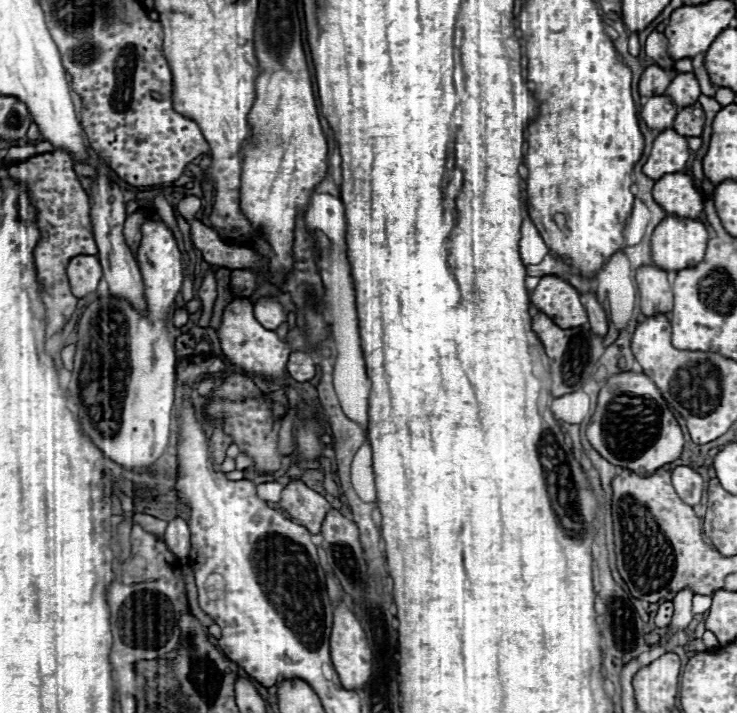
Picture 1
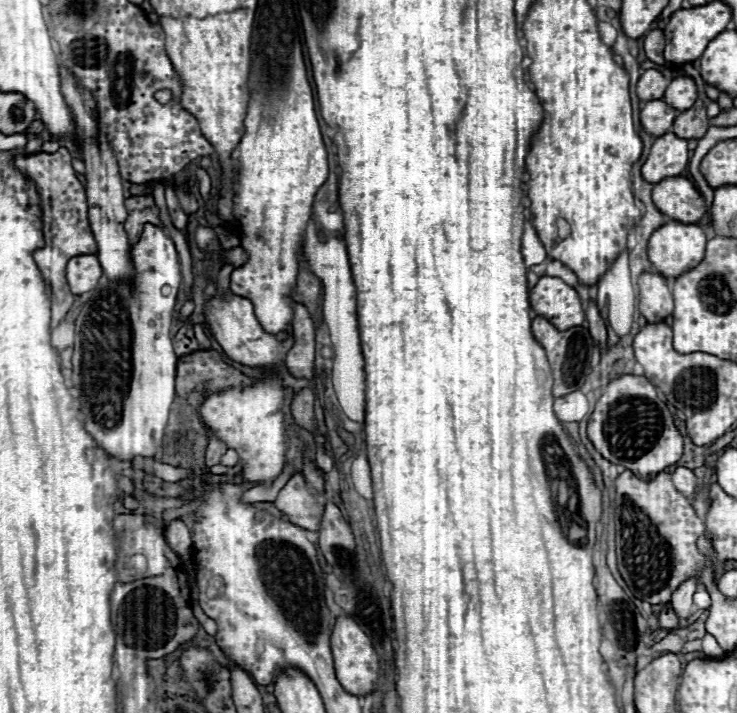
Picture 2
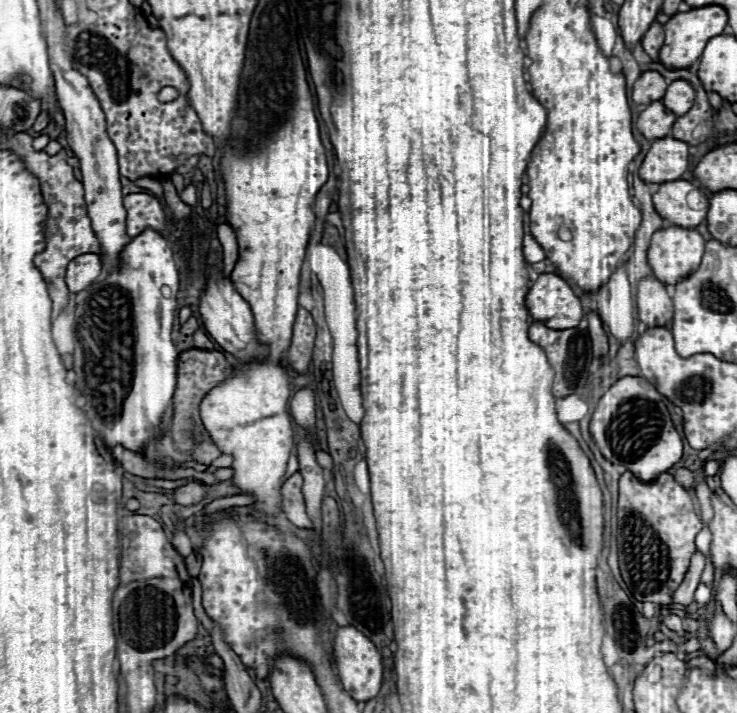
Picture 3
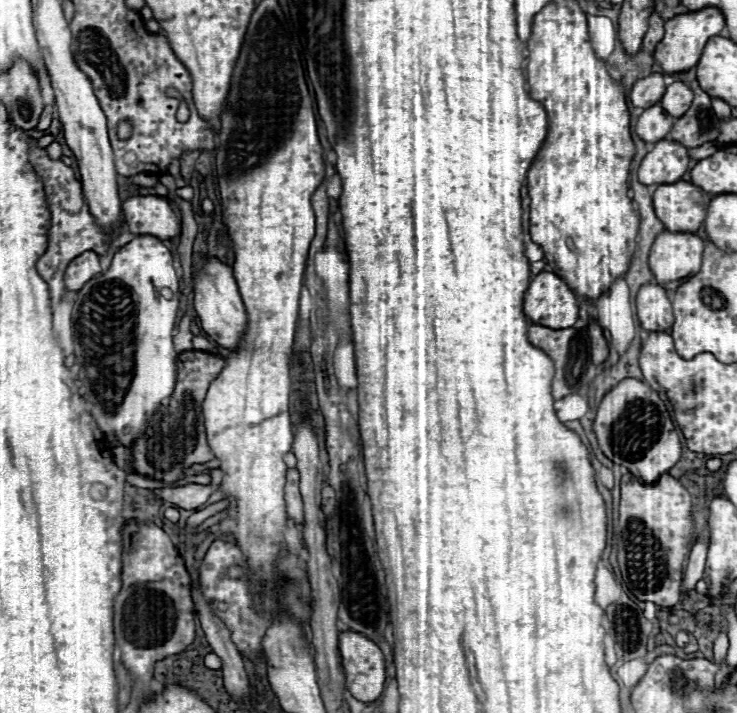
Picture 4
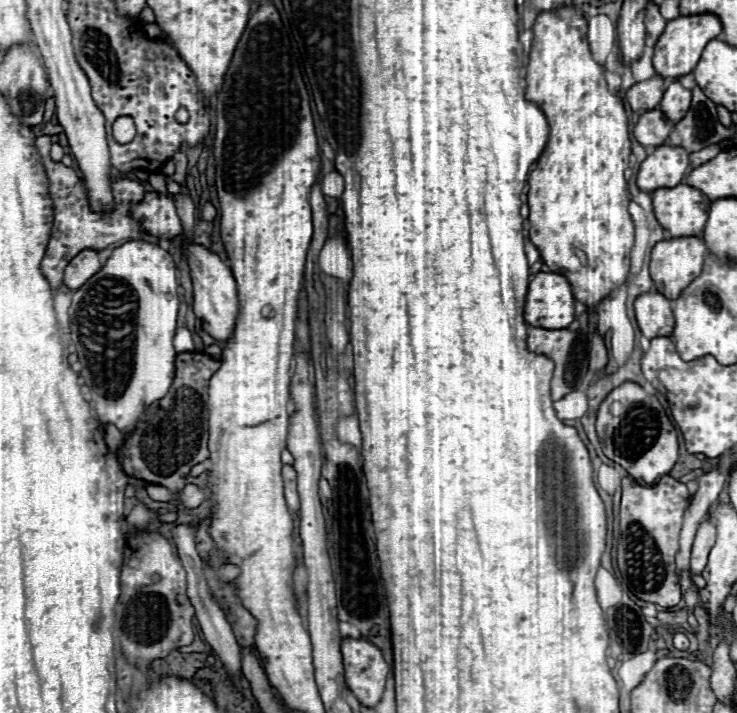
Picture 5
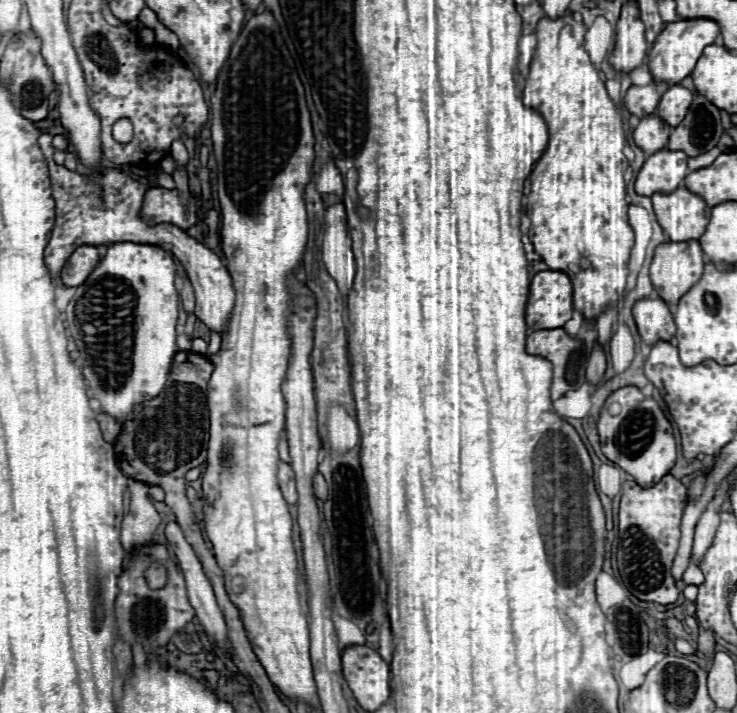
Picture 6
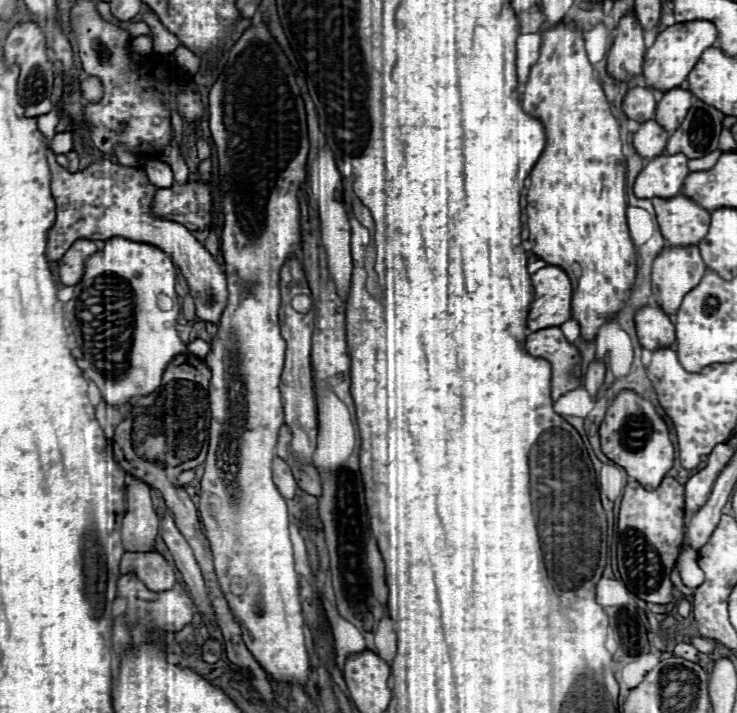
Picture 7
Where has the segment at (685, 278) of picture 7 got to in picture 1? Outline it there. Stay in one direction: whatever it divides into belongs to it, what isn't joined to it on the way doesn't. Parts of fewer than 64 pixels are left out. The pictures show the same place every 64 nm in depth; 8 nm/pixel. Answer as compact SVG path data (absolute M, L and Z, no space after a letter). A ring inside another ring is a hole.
M666 216L652 232L652 260L664 270L692 268L704 258L708 230L702 220Z

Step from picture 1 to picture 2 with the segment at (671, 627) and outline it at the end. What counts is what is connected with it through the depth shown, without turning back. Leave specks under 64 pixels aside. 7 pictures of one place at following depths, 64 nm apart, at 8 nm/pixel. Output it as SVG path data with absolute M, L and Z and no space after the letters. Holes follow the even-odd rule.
M686 580L674 594L672 594L672 608L676 610L678 620L688 620L690 608L692 608L692 594L698 588L698 580Z

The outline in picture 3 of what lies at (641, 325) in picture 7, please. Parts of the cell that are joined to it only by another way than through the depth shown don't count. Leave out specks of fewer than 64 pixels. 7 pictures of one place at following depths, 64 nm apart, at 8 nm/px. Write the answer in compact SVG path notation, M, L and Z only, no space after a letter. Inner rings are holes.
M646 276L638 282L638 314L648 328L666 326L672 320L672 298L666 292L666 286L654 278Z

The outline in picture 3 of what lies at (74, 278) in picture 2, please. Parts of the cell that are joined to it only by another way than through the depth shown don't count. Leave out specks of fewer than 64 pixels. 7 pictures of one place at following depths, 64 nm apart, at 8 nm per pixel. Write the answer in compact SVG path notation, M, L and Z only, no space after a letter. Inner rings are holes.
M98 254L76 256L68 264L68 272L66 272L66 284L68 284L70 292L86 290L92 282L96 282L100 270L102 270L102 262L100 262Z

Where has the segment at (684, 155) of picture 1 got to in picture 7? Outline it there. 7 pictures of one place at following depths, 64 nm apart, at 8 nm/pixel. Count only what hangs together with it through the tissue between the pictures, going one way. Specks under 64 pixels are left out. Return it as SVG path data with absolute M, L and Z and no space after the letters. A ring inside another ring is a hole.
M660 154L656 158L650 158L634 182L634 194L644 196L644 198L656 198L656 196L672 198L672 196L680 194L684 178L690 174L686 162L688 162L688 158L684 154Z

